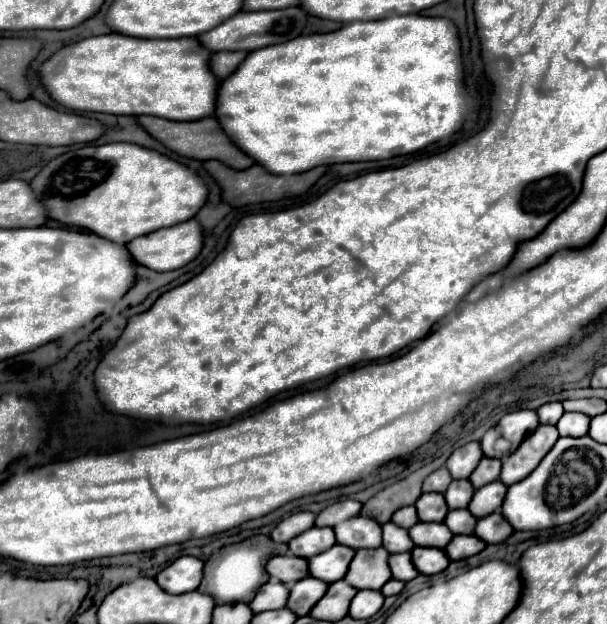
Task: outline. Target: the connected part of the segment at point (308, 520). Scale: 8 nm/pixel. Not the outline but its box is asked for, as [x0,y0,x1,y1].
[272,512,314,542]

